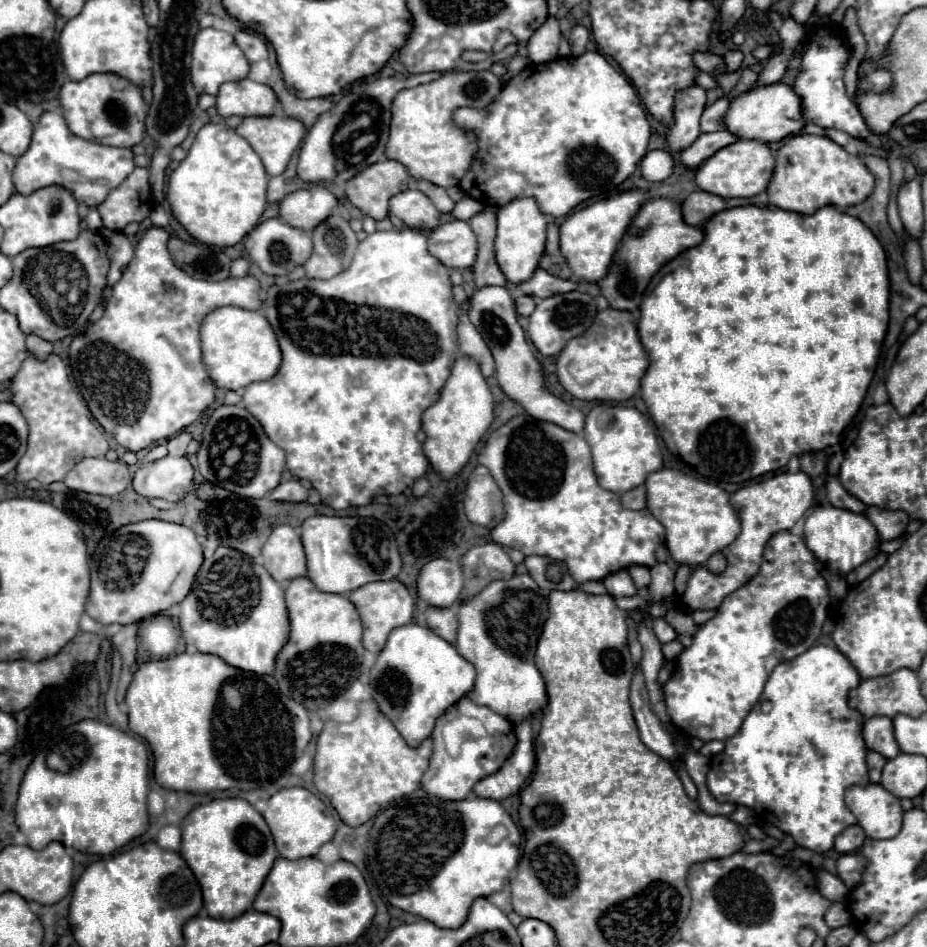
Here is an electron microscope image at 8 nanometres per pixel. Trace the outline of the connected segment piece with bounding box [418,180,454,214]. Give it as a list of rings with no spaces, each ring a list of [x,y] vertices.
[[[420,180],[420,182],[418,182],[418,190],[424,192],[424,194],[434,202],[434,206],[436,206],[442,214],[454,210],[454,200],[448,196],[448,192],[446,192],[444,188],[440,188],[440,186],[432,184],[432,182]]]

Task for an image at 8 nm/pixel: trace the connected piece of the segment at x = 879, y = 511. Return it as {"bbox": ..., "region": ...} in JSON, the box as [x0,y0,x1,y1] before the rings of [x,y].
{"bbox":[866,506,910,540],"region":[[[870,506],[866,510],[866,516],[876,526],[882,540],[898,538],[910,522],[908,512],[904,512],[904,510],[884,510],[884,508],[876,508],[876,506]]]}

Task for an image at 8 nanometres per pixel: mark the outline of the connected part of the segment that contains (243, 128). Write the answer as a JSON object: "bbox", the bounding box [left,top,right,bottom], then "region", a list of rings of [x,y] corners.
{"bbox":[236,114,304,176],"region":[[[274,114],[268,118],[244,118],[236,132],[250,142],[256,154],[262,158],[262,164],[268,176],[280,176],[292,154],[298,150],[304,138],[304,126],[298,120]]]}

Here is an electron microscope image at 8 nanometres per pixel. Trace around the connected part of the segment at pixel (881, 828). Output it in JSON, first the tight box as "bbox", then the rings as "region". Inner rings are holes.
{"bbox":[846,784,904,840],"region":[[[882,784],[852,786],[846,790],[846,806],[872,840],[894,838],[900,832],[904,810],[900,800],[882,788]]]}

